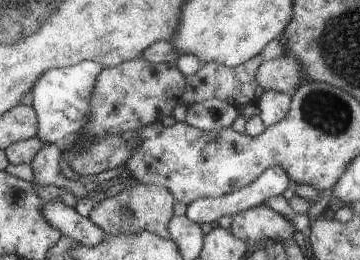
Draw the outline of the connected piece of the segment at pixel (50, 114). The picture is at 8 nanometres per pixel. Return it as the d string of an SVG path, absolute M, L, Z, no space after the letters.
M81 62L69 68L57 68L45 72L41 80L32 88L33 104L39 117L39 128L36 134L44 143L65 141L85 128L89 115L92 115L92 94L96 80L104 65L95 62Z

